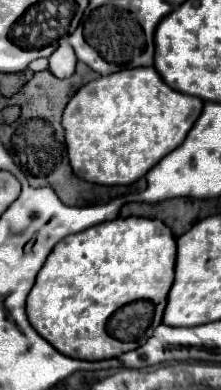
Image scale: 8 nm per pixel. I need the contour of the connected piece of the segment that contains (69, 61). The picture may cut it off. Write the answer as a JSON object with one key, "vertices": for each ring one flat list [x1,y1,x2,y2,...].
{"vertices":[[65,43,65,45,59,45,59,49,49,57,49,71,55,77,65,79,65,77,73,75,75,63,77,63,77,57,73,53,73,47]]}

